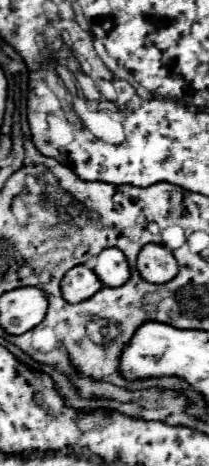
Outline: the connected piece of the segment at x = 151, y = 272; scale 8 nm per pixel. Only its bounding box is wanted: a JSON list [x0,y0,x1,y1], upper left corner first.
[137,244,177,284]

